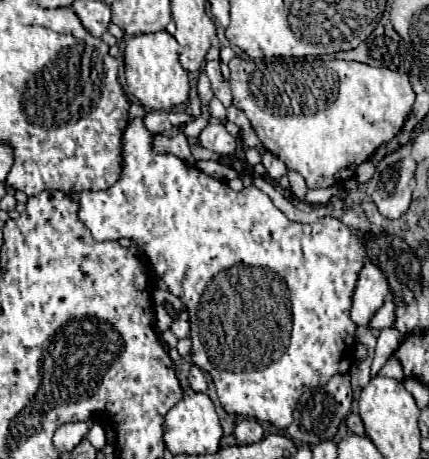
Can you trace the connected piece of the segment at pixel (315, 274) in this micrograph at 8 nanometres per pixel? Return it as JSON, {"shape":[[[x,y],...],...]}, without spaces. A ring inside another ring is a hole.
{"shape":[[[133,118],[123,134],[123,174],[115,186],[101,192],[71,192],[71,200],[79,204],[79,220],[91,230],[97,240],[119,240],[131,238],[137,246],[147,254],[155,274],[167,284],[169,292],[175,294],[193,318],[191,326],[191,362],[199,366],[213,378],[213,384],[219,394],[221,406],[229,414],[255,418],[259,422],[271,422],[275,428],[285,430],[293,422],[293,410],[303,394],[303,388],[319,388],[325,386],[335,374],[349,372],[351,362],[355,358],[355,324],[349,318],[353,292],[357,286],[357,278],[361,268],[367,262],[367,252],[361,236],[357,236],[351,228],[347,228],[339,218],[325,216],[313,224],[301,224],[289,220],[279,208],[273,206],[267,194],[259,188],[249,186],[241,192],[235,192],[227,186],[227,182],[207,176],[195,166],[185,164],[173,154],[157,154],[153,152],[155,134],[147,130],[143,118]],[[229,266],[265,266],[265,270],[273,270],[273,274],[281,274],[285,278],[285,286],[289,286],[289,310],[293,310],[293,330],[289,330],[289,350],[273,362],[273,366],[265,366],[265,370],[241,370],[241,374],[233,374],[233,370],[217,370],[213,362],[209,362],[209,354],[205,354],[205,322],[201,322],[201,314],[197,314],[197,306],[201,306],[201,290],[221,274],[221,270],[229,270]]]}

